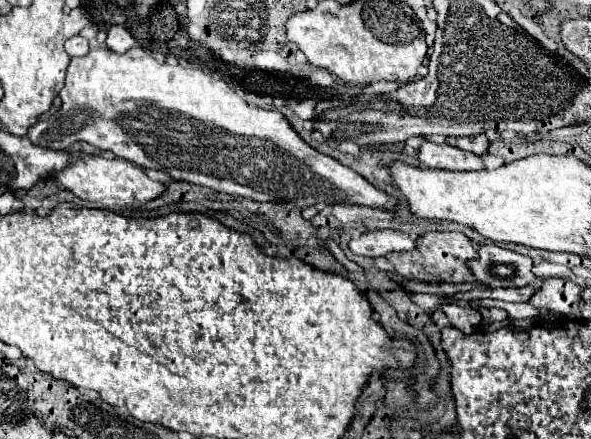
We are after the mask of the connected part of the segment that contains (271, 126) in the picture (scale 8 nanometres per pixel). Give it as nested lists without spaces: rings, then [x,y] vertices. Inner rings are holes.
[[[100,48],[90,50],[82,58],[72,58],[60,98],[60,110],[50,116],[46,124],[34,124],[28,130],[26,136],[32,144],[50,150],[66,150],[74,142],[88,142],[140,168],[162,170],[174,180],[208,186],[256,202],[292,202],[300,208],[314,204],[356,204],[384,210],[392,210],[398,204],[394,196],[378,190],[352,168],[310,148],[280,112],[248,106],[224,80],[200,68],[184,68],[168,62],[160,64],[142,48],[132,48],[126,54]]]

